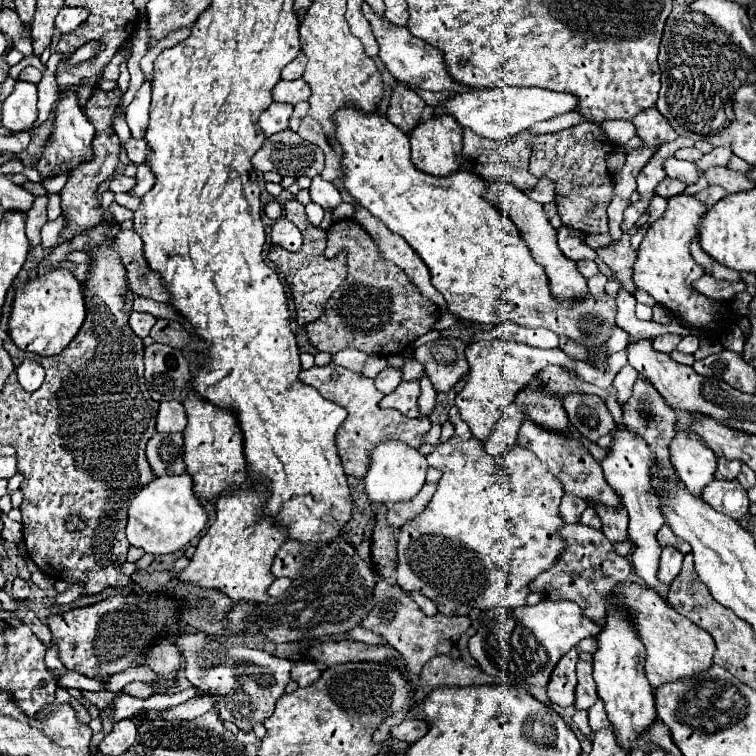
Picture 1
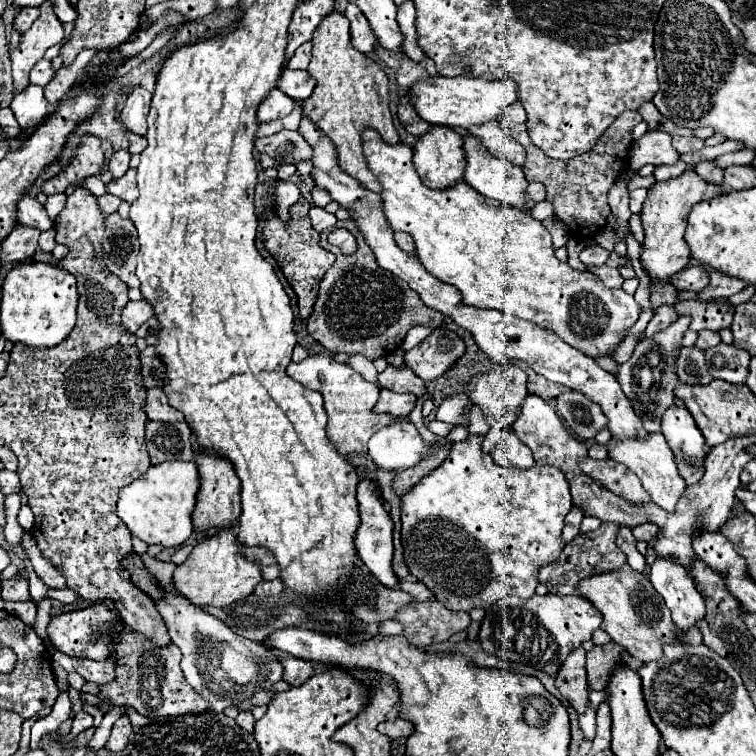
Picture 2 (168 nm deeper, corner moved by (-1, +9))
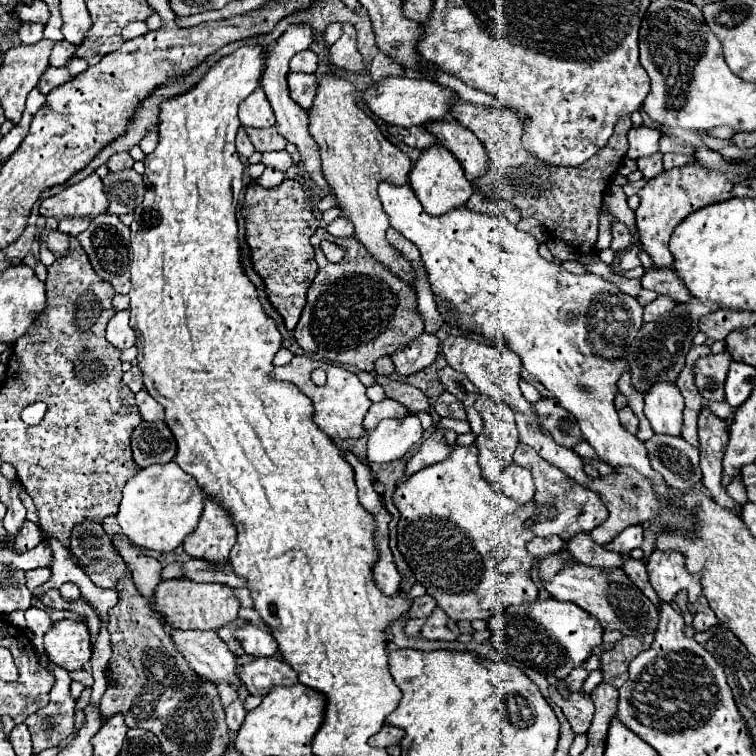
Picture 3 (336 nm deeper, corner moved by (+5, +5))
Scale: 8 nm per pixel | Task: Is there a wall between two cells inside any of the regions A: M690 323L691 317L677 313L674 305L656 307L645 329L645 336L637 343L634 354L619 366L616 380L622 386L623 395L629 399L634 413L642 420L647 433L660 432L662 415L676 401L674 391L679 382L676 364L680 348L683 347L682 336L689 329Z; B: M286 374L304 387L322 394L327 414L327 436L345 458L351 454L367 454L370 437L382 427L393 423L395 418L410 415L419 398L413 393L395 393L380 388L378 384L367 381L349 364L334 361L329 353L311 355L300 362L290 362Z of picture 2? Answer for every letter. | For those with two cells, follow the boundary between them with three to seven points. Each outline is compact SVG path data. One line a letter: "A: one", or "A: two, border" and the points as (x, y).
A: two, border (679, 315), (660, 330), (651, 335), (645, 334)
B: two, border (381, 388), (378, 391), (378, 398), (373, 410), (375, 412), (386, 412), (395, 417)

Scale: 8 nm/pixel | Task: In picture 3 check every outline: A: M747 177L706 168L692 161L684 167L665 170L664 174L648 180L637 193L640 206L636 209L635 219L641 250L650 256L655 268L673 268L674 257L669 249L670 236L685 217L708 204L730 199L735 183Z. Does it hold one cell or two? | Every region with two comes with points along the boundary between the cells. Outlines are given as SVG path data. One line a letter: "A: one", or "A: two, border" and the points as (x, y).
A: one

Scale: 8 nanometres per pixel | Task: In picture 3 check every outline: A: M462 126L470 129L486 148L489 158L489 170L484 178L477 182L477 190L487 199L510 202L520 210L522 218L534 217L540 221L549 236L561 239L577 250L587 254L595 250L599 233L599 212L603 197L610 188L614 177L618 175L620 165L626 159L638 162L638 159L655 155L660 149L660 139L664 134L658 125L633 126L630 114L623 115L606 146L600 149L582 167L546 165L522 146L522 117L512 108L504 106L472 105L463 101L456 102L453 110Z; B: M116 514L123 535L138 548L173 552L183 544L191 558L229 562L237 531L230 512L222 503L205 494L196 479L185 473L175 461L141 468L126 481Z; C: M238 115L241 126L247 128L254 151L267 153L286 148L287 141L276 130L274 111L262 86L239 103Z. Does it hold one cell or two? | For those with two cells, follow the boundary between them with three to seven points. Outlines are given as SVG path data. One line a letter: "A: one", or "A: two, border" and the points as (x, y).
A: two, border (633, 126), (627, 133), (628, 147), (625, 153), (626, 157)
B: two, border (207, 496), (203, 502), (201, 514), (195, 527), (183, 539), (183, 543)
C: two, border (274, 126), (260, 127), (247, 128)

